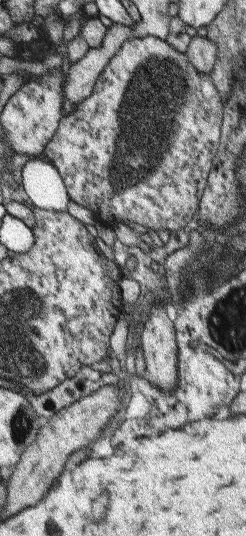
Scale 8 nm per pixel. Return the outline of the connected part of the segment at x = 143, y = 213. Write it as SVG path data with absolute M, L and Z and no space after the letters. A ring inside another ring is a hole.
M154 36L135 38L133 40L128 39L121 45L120 50L112 57L112 60L109 60L102 74L97 78L92 94L82 102L77 103L74 111L64 115L62 122L59 123L59 130L56 131L54 138L47 145L44 154L48 156L49 162L52 162L59 170L71 200L76 202L76 204L80 204L80 206L91 209L97 219L108 223L112 228L114 227L112 225L113 223L124 223L126 220L129 220L130 222L142 224L142 226L155 231L176 231L184 228L188 222L192 222L192 218L194 218L194 214L198 210L198 202L200 202L202 193L204 193L208 175L210 174L210 170L212 170L212 160L214 154L216 154L216 150L218 150L220 128L222 128L222 114L224 114L224 104L222 104L222 98L220 98L218 90L212 84L211 76L209 73L200 74L200 71L196 72L192 68L191 61L188 60L185 54L182 54L182 51L178 52L176 48L170 46L165 40ZM188 86L194 88L192 98L196 102L200 102L198 108L202 108L200 112L196 112L198 120L196 120L194 128L190 126L190 132L188 132L188 128L184 128L184 94L186 94L186 88Z

